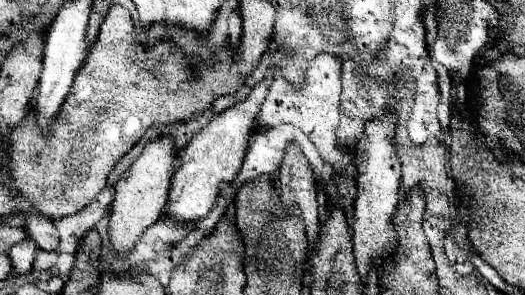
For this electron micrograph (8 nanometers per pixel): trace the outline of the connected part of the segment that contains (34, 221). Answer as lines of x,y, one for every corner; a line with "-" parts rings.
24,213
24,225
26,225
28,233
36,239
40,249
44,249
44,251
58,249
58,243
60,243
58,233
48,217
38,215
38,213

